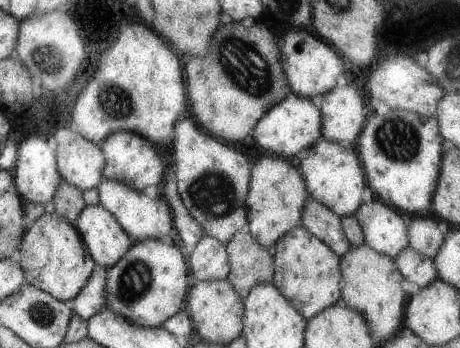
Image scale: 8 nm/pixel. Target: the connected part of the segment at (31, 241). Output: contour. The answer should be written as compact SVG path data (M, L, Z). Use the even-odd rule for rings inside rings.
M55 210L44 213L31 223L24 233L17 261L28 284L48 292L60 301L76 298L96 266L96 262L86 250L81 234Z

